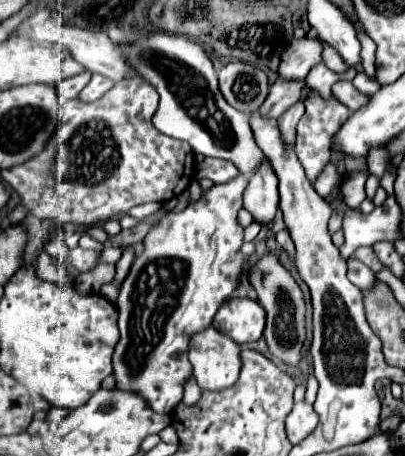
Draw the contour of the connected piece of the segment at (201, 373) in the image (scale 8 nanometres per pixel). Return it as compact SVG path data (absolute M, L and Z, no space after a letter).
M212 326L192 336L190 360L194 378L202 390L226 390L238 382L242 358L240 346Z

